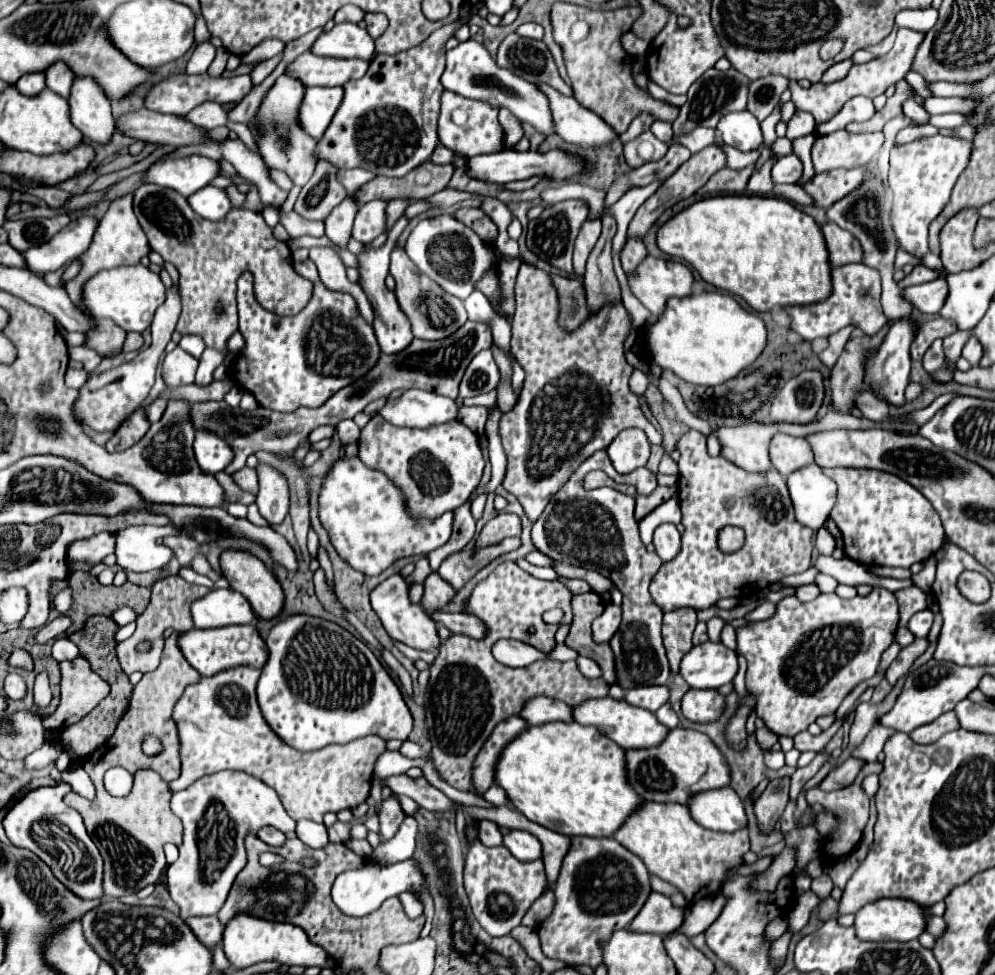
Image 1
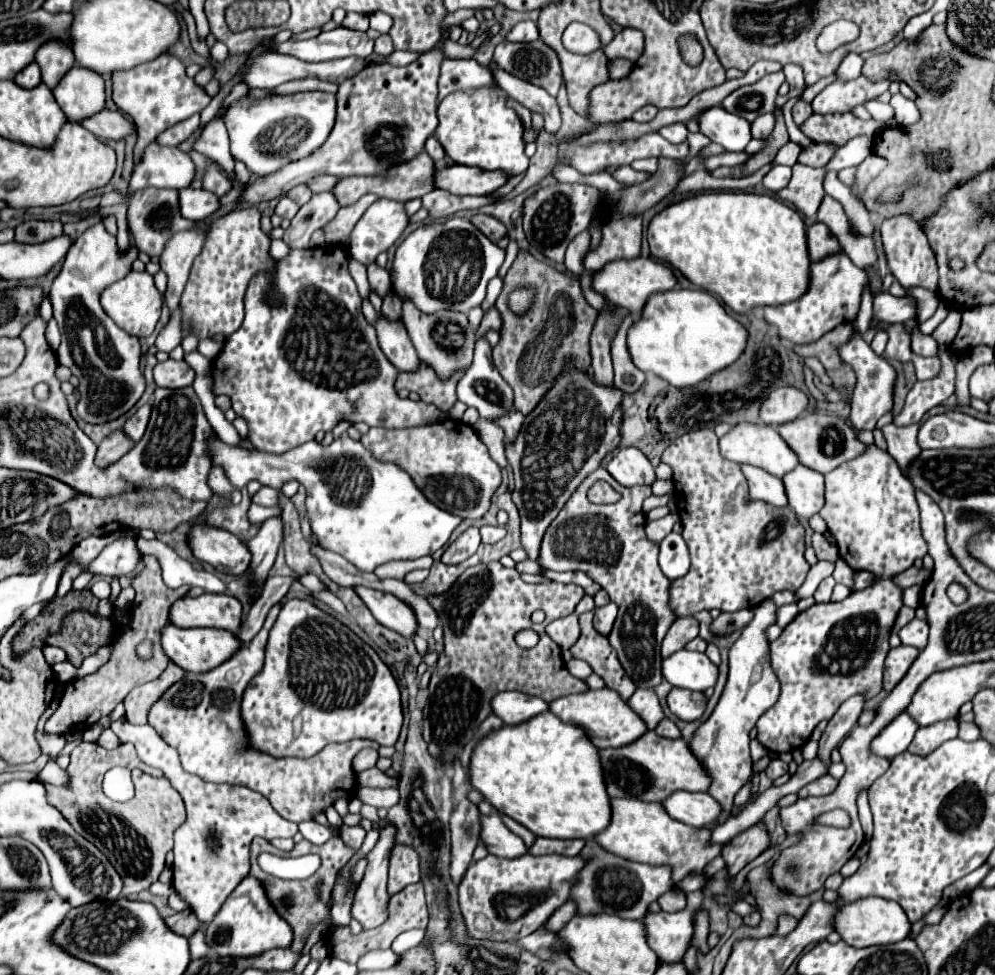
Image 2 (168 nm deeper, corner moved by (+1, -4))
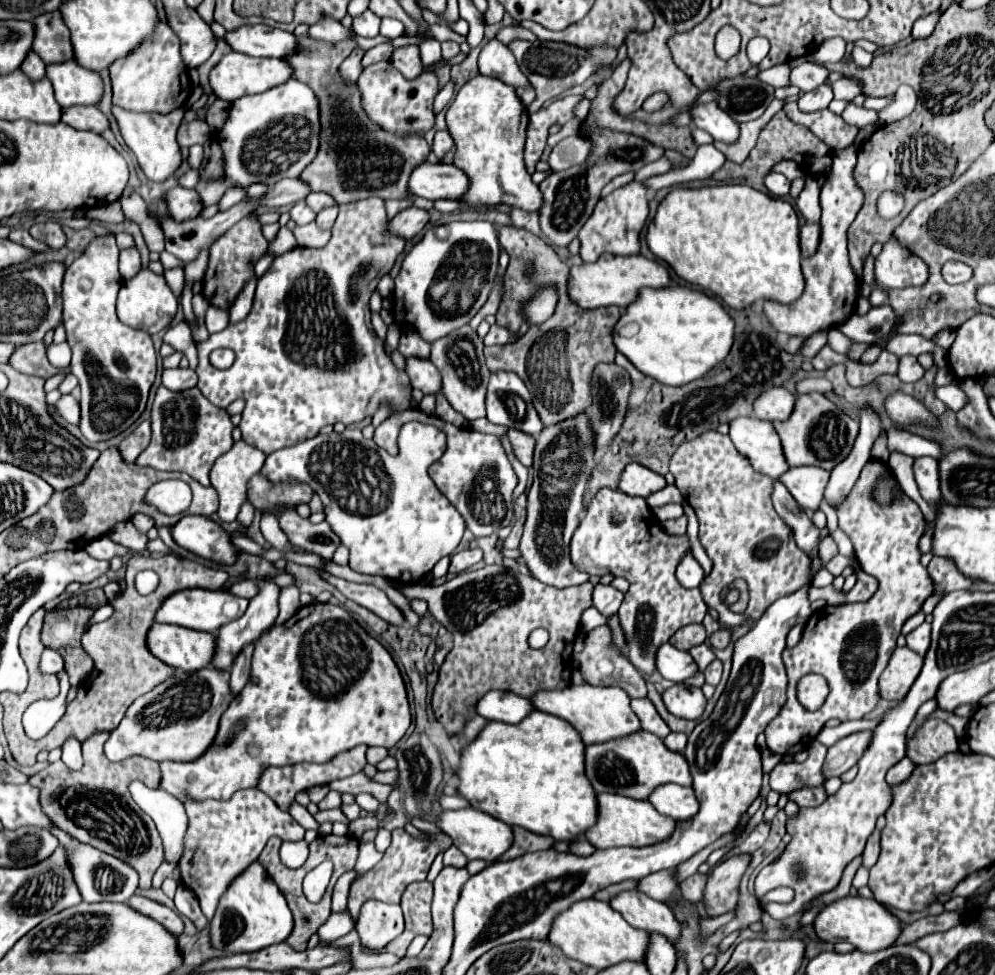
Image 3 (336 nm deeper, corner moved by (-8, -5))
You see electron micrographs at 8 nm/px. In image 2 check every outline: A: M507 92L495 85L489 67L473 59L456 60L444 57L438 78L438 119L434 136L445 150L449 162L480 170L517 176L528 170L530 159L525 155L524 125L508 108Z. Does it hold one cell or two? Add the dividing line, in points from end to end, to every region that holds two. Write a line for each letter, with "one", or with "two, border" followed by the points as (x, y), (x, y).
A: two, border (495, 87), (481, 86), (457, 89), (447, 94), (439, 102)

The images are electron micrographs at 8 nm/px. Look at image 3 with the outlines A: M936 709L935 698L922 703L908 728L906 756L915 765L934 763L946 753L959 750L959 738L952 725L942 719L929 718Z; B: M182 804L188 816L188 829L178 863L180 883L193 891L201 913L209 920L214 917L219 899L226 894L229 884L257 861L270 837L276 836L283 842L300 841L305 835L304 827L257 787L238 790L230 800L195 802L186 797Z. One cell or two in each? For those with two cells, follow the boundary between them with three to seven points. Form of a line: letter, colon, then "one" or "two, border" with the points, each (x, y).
A: two, border (929, 718), (917, 730), (907, 742)
B: one

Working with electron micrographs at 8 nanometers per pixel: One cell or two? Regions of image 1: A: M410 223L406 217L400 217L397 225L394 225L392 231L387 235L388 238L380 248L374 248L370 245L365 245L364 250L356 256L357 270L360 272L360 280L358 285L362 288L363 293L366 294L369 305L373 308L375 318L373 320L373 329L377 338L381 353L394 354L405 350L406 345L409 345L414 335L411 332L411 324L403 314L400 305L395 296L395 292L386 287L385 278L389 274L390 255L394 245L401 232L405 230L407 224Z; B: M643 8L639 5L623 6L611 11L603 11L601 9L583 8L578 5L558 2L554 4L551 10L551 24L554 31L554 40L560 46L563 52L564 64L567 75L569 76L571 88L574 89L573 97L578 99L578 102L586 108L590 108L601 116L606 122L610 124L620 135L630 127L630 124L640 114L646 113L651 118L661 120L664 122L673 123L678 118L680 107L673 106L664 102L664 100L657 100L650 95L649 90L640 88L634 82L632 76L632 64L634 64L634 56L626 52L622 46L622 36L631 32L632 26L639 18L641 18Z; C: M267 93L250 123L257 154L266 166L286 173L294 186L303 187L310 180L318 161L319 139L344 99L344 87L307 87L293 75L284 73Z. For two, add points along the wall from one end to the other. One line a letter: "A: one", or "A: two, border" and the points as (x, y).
A: one
B: one
C: two, border (306, 86), (300, 107), (300, 124), (307, 132), (318, 139)

